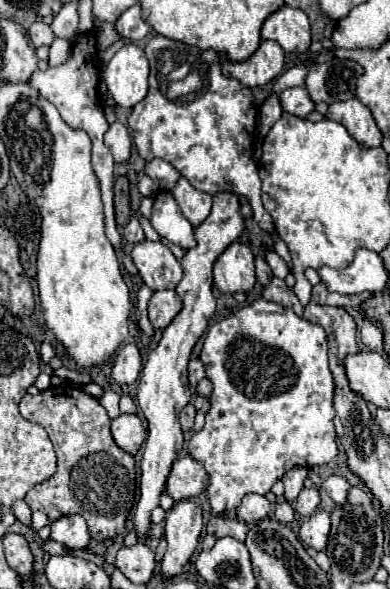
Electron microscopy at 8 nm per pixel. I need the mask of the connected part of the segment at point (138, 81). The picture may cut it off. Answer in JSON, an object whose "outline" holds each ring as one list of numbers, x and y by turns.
{"outline":[[127,42,121,50,109,60,103,70,103,80,115,100,117,106,133,108,147,96,147,76,149,76,149,62,141,46]]}

